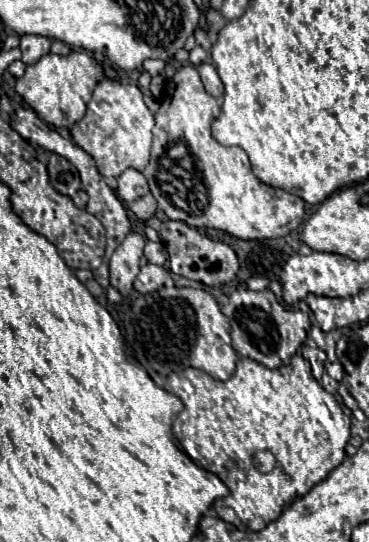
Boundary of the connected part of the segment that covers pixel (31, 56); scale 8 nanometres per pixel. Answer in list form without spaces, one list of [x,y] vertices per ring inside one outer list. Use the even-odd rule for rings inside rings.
[[[22,36],[20,38],[20,50],[22,50],[22,62],[34,64],[44,54],[50,52],[50,40],[44,36]]]

